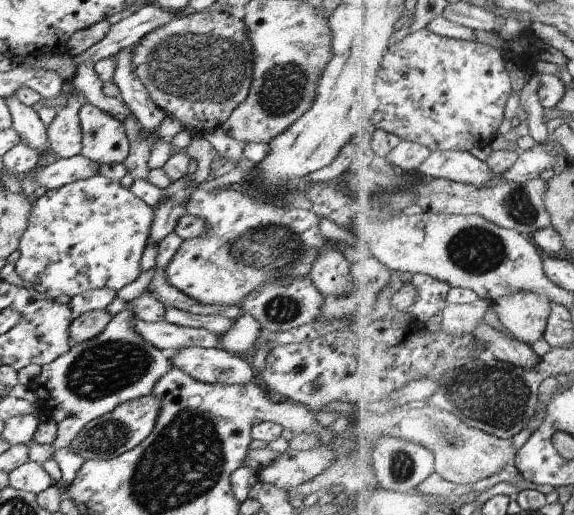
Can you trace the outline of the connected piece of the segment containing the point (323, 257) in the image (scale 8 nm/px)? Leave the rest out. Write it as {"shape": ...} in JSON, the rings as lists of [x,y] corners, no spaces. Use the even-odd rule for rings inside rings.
{"shape":[[[327,244],[319,251],[309,269],[308,279],[322,297],[347,297],[352,278],[349,275],[349,263],[338,245]]]}

